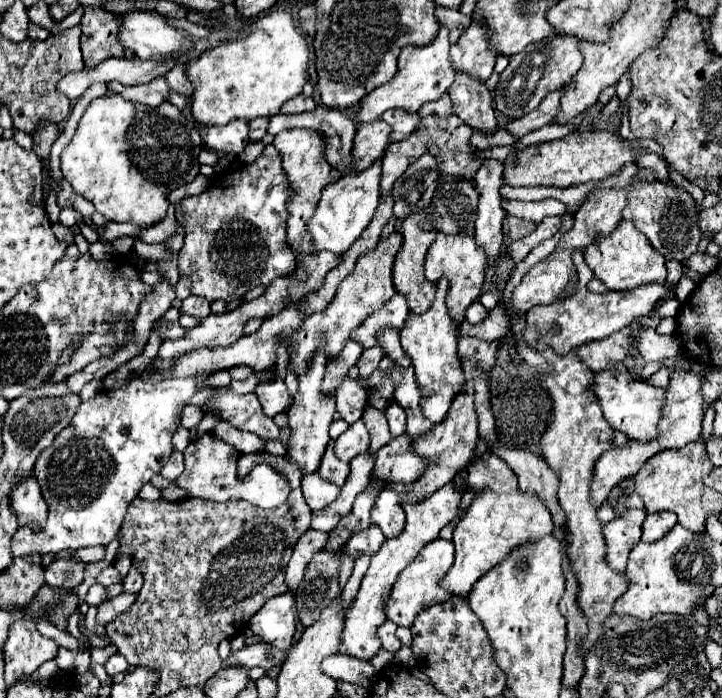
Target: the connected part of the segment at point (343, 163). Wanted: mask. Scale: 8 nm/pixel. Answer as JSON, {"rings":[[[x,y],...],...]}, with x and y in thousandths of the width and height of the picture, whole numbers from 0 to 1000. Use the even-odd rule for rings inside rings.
{"rings":[[[439,150],[428,162],[414,162],[414,165],[375,165],[370,191],[384,193],[395,185],[409,185],[409,182],[431,182],[442,185],[453,199],[453,231],[467,239],[475,251],[494,248],[492,245],[492,228],[486,222],[489,213],[489,196],[492,196],[492,176],[472,162],[470,156],[456,156],[447,150]]]}

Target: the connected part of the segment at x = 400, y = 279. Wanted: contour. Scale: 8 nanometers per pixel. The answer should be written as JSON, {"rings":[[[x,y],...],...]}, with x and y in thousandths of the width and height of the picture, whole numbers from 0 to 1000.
{"rings":[[[600,297],[586,299],[586,305],[575,305],[566,308],[558,322],[555,322],[555,337],[558,337],[558,351],[547,368],[547,383],[544,383],[544,403],[547,403],[547,414],[553,420],[558,420],[566,431],[566,443],[572,443],[575,448],[586,448],[589,443],[594,443],[600,426],[602,426],[602,405],[589,400],[589,385],[586,385],[586,374],[589,374],[589,362],[597,351],[597,345],[602,342],[605,334],[600,334],[600,328],[589,328],[586,317],[600,317]]]}

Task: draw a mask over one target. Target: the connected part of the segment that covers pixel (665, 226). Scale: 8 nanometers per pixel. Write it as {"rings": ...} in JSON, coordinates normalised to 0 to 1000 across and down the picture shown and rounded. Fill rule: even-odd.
{"rings":[[[882,259],[871,277],[871,294],[860,308],[866,314],[874,314],[921,371],[935,371],[943,377],[965,360],[965,348],[971,342],[971,328],[965,322],[968,299],[960,279],[946,268],[927,265],[918,259]]]}

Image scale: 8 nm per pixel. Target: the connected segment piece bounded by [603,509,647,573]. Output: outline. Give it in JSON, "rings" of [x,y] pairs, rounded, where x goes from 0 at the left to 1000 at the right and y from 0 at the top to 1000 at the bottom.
{"rings":[[[868,729],[863,738],[852,741],[835,755],[835,769],[841,778],[841,804],[852,818],[866,818],[868,795],[888,772],[888,752],[893,741],[896,735],[891,729]]]}

